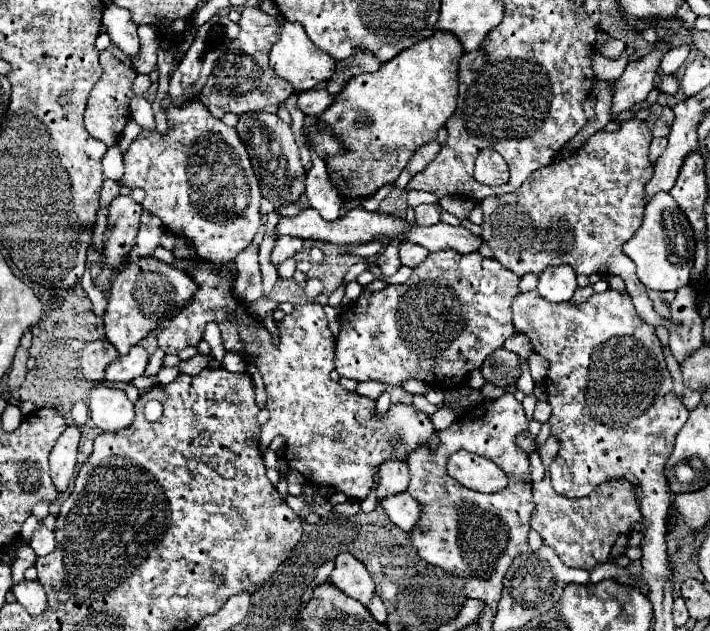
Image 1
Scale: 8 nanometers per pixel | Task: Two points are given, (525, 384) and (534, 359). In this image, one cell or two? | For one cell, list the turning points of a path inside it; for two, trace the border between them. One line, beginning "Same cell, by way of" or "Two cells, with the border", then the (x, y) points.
Two cells, with the border (528, 360), (528, 363), (530, 365), (530, 373), (532, 374), (532, 379), (534, 379), (534, 383), (536, 383), (537, 385)

